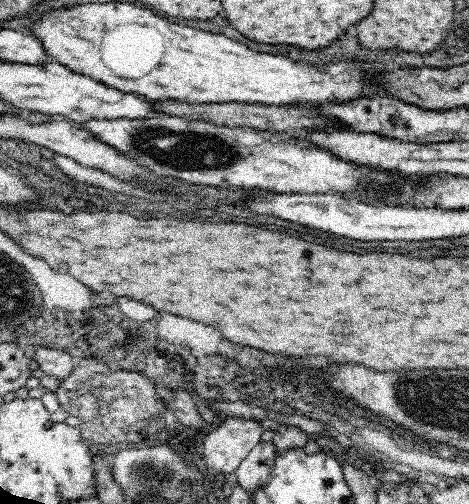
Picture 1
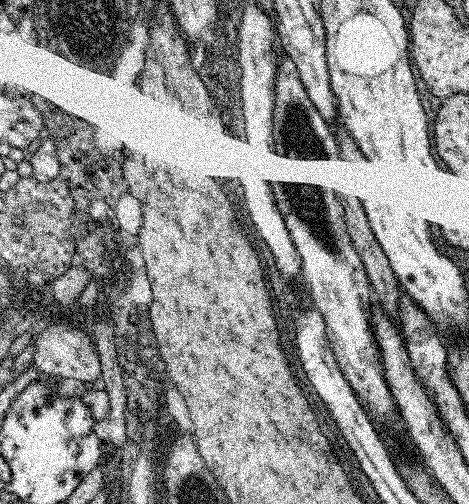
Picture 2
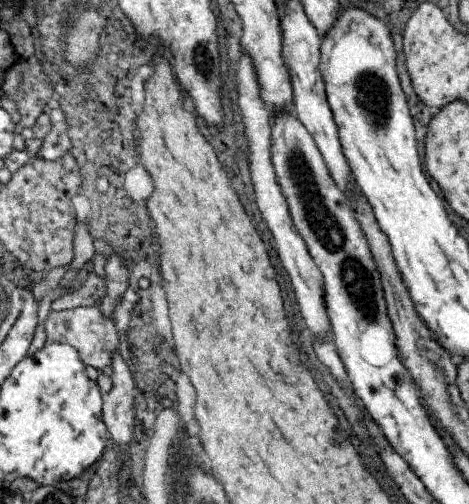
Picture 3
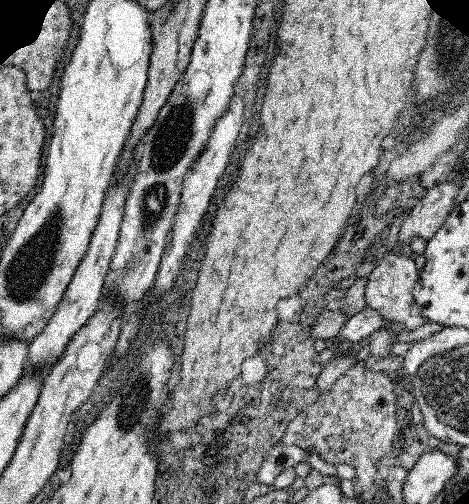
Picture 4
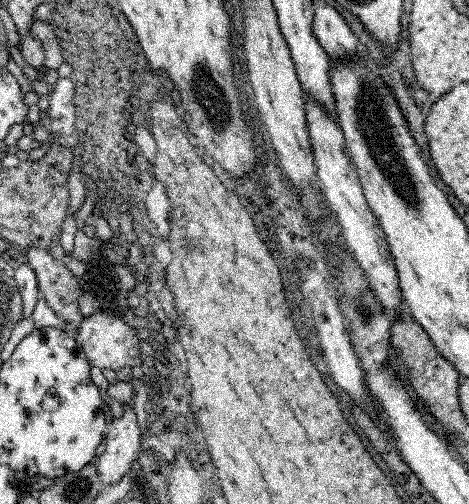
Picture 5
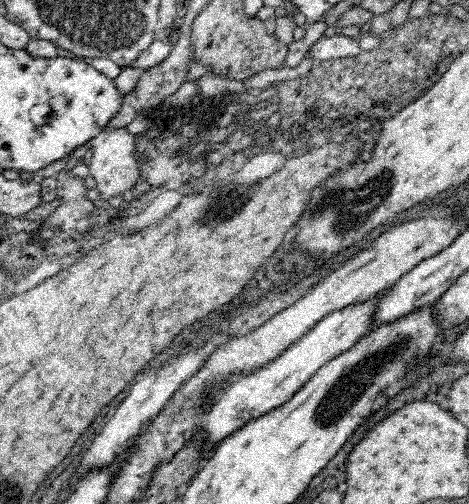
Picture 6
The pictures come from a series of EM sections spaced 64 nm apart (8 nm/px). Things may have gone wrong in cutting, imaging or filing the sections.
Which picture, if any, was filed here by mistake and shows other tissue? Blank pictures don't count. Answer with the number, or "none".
none

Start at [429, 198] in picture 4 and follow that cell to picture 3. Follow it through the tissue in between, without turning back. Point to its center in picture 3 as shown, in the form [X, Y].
[118, 415]

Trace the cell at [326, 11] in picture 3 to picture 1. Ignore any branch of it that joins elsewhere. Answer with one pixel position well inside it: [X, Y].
[1, 44]

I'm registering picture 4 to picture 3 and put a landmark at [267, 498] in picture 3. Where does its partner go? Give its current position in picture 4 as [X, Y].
[380, 51]

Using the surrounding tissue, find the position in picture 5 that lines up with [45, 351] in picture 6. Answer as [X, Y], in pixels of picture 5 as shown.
[279, 461]

